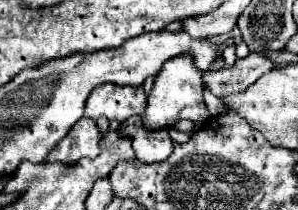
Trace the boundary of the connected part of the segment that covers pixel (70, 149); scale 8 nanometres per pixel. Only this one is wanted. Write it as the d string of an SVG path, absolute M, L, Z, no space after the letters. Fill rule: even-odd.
M81 118L71 132L51 150L45 158L47 162L79 162L79 158L97 158L99 156L99 128L91 118Z

